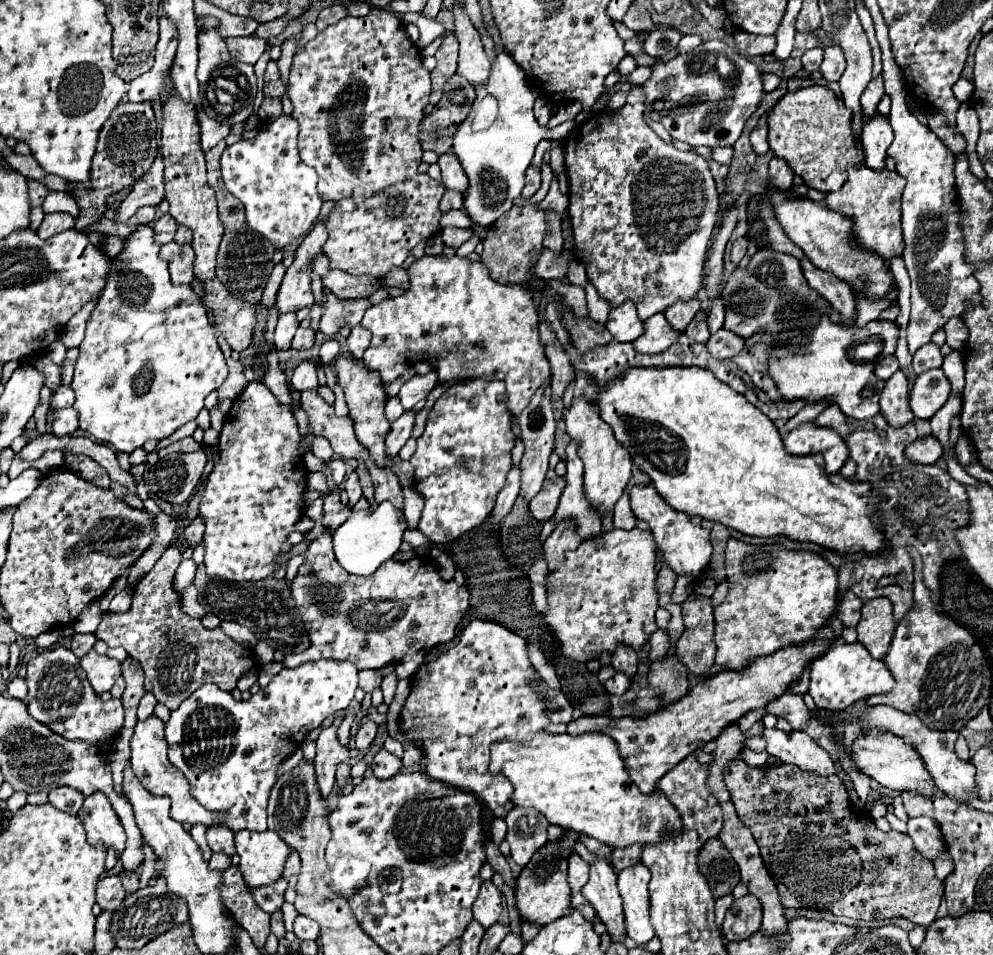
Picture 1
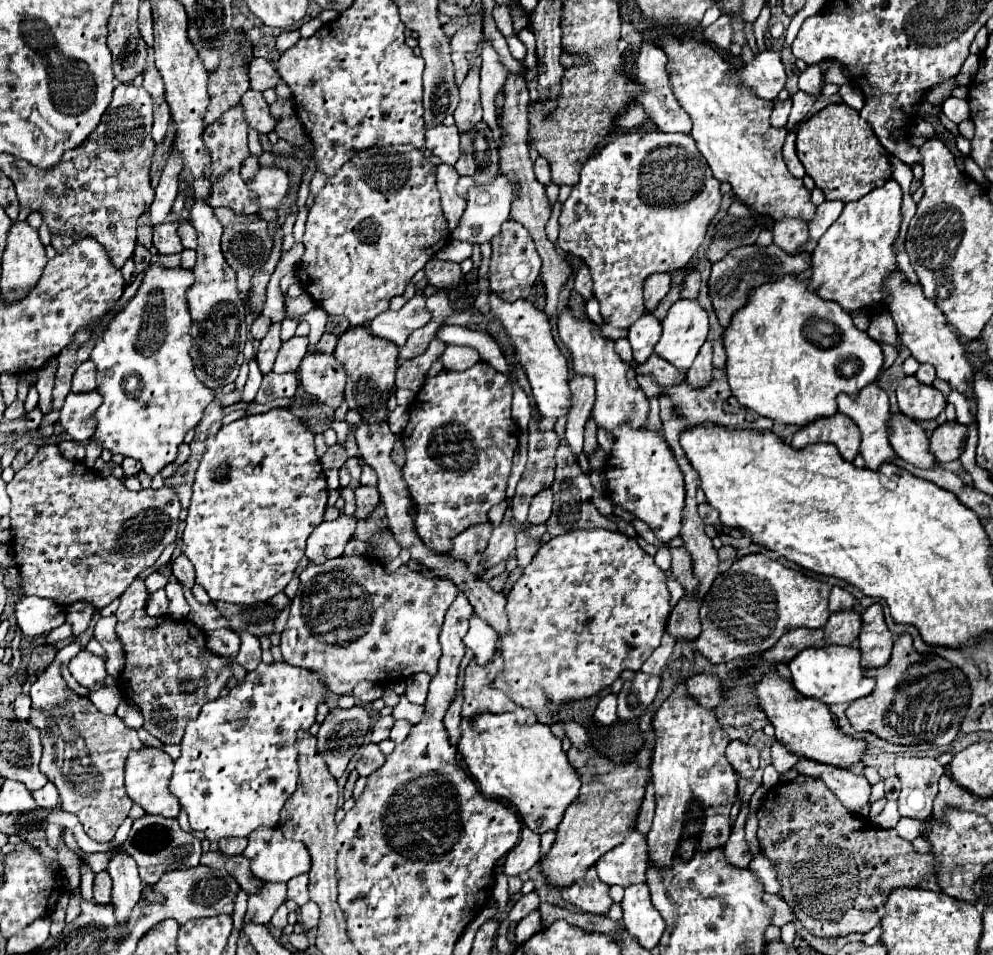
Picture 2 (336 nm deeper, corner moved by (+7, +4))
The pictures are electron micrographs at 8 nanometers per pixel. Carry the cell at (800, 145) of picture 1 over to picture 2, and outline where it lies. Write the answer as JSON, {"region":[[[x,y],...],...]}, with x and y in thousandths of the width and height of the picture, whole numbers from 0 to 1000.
{"region":[[[837,109],[805,132],[803,163],[811,180],[821,188],[821,195],[829,199],[831,209],[847,209],[851,214],[891,193],[899,180],[895,163],[879,134],[853,109]]]}

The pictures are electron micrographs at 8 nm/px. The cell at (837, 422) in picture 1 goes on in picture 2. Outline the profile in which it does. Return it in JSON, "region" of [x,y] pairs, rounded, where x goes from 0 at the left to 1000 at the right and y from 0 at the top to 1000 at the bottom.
{"region":[[[881,400],[873,402],[865,415],[853,415],[853,413],[845,413],[843,415],[845,421],[845,431],[855,436],[867,450],[869,461],[867,461],[867,477],[871,480],[871,488],[875,492],[881,492],[883,488],[891,486],[891,484],[899,484],[903,480],[903,475],[899,475],[899,469],[895,465],[895,442],[897,442],[897,429],[895,429],[895,417],[893,410],[887,408]]]}

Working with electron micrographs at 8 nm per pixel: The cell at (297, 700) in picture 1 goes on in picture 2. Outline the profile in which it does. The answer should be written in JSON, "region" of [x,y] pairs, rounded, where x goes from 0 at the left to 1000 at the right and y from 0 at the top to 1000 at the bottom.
{"region":[[[263,693],[255,704],[249,704],[247,712],[261,712],[255,718],[255,729],[251,733],[241,733],[237,727],[229,727],[227,731],[206,737],[200,752],[188,758],[182,777],[182,794],[176,798],[172,815],[170,827],[180,836],[182,846],[188,848],[192,867],[202,869],[212,882],[233,875],[251,875],[259,867],[279,865],[287,838],[299,825],[299,766],[313,762],[319,737],[331,727],[319,704],[291,697],[287,693]]]}

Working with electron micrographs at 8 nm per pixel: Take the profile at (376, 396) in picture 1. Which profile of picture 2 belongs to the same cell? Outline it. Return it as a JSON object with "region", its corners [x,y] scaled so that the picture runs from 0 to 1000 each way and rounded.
{"region":[[[368,341],[351,343],[339,358],[337,373],[345,379],[349,390],[349,423],[353,429],[360,429],[368,442],[384,442],[390,438],[390,419],[398,406],[400,369],[402,364],[396,358],[376,352]]]}

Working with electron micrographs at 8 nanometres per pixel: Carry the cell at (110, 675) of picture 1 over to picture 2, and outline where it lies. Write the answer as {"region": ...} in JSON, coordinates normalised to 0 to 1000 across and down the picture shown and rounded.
{"region":[[[82,681],[82,683],[69,693],[69,702],[72,702],[74,710],[76,710],[82,718],[90,720],[92,725],[98,723],[98,720],[102,720],[106,708],[108,708],[106,693],[104,693],[100,687],[88,683],[88,681]]]}

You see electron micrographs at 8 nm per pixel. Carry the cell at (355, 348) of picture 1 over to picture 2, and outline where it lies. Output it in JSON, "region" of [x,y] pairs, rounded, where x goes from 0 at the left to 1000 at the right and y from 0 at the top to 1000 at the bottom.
{"region":[[[416,310],[404,325],[390,325],[382,329],[374,339],[374,350],[398,358],[402,364],[408,362],[416,346],[426,343],[432,337],[432,325],[428,323],[428,310]]]}

